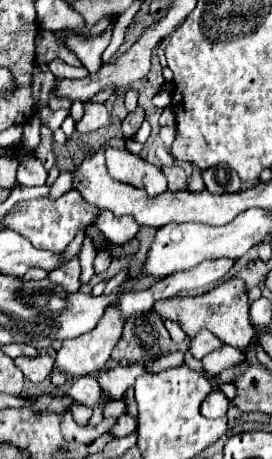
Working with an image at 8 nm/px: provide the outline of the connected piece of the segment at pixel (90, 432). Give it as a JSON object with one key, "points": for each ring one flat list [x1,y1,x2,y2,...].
{"points":[[63,411,61,413,61,433,63,433,63,439,65,441,75,441,75,443,91,443,95,441,99,435,103,435,105,431,109,431,115,423,117,423,119,417,111,417,111,419,105,419,101,421,97,427,83,427,83,425,77,425,73,421,73,415,71,411]]}

